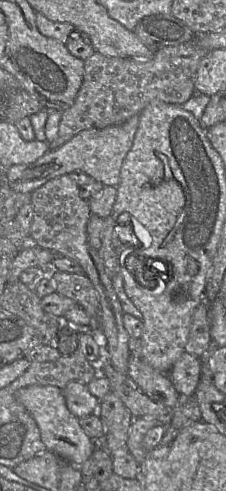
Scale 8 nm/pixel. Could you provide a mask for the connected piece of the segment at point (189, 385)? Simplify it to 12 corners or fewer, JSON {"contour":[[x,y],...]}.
{"contour":[[185,351],[169,376],[181,396],[195,394],[202,362]]}

